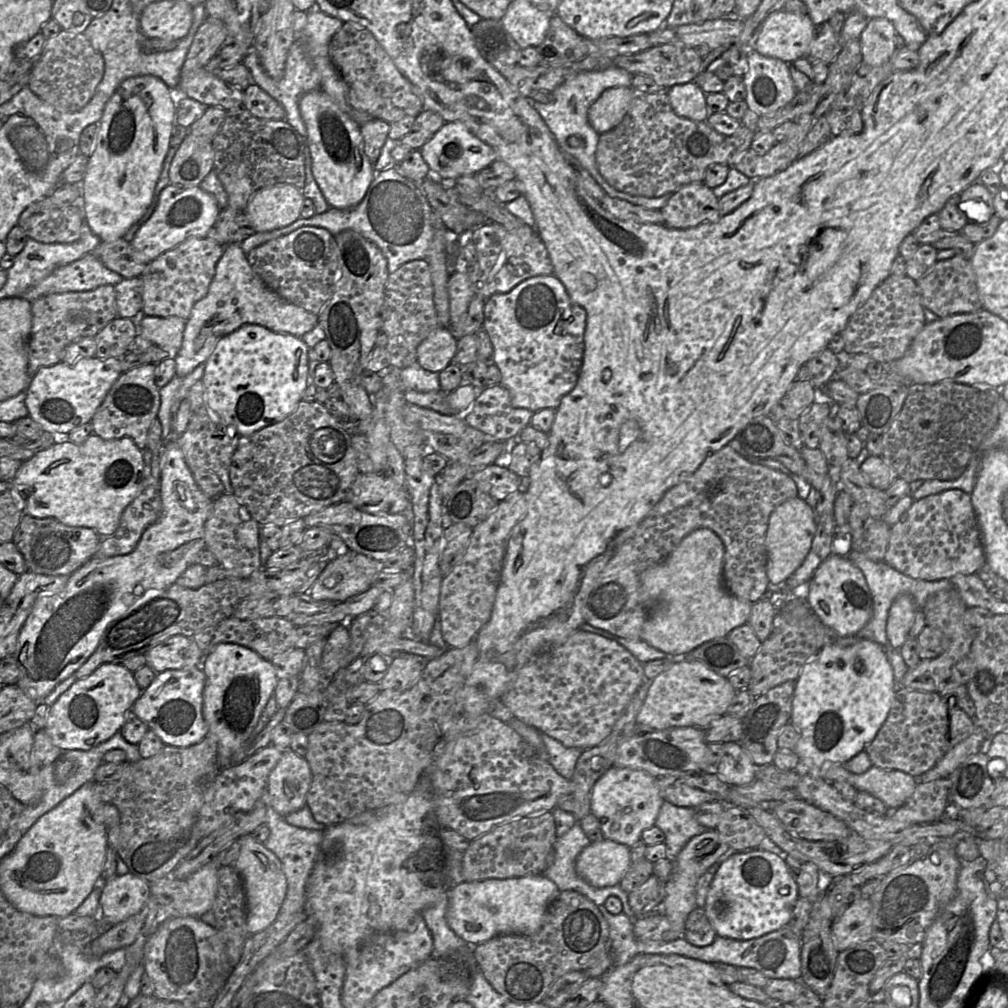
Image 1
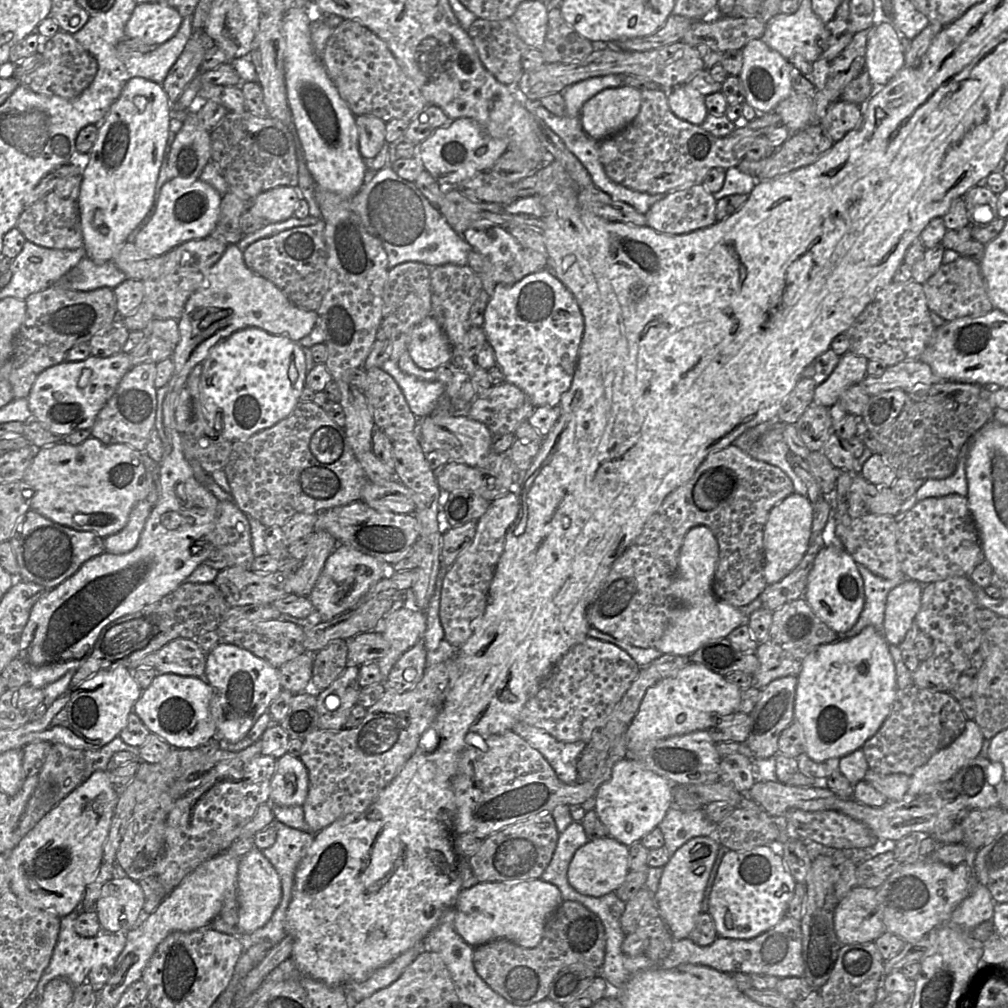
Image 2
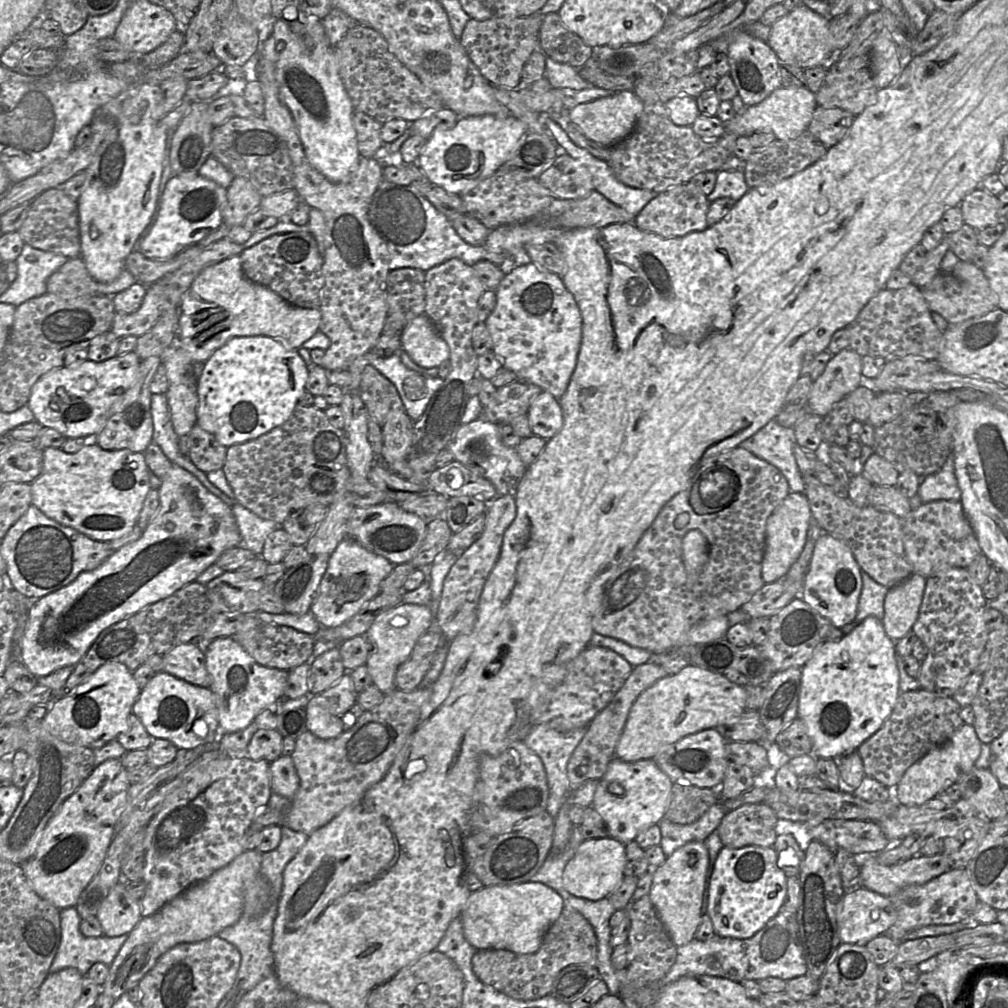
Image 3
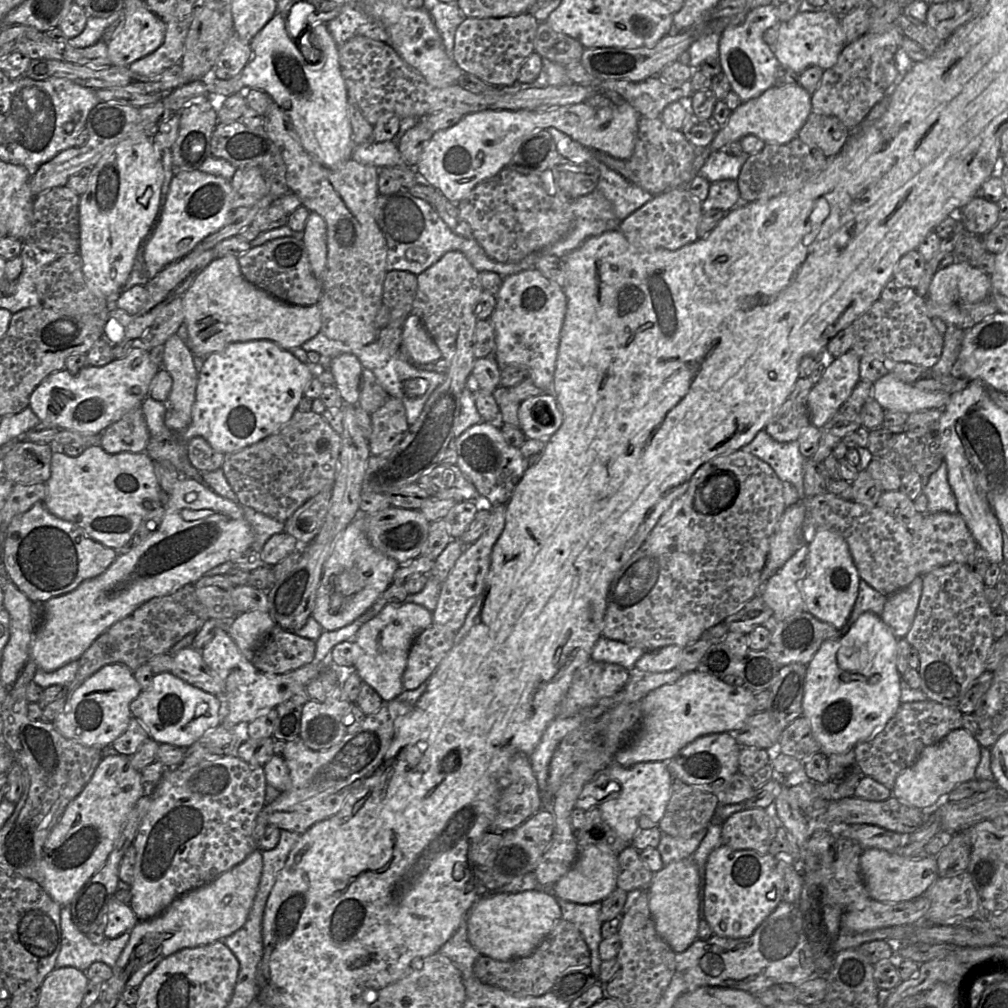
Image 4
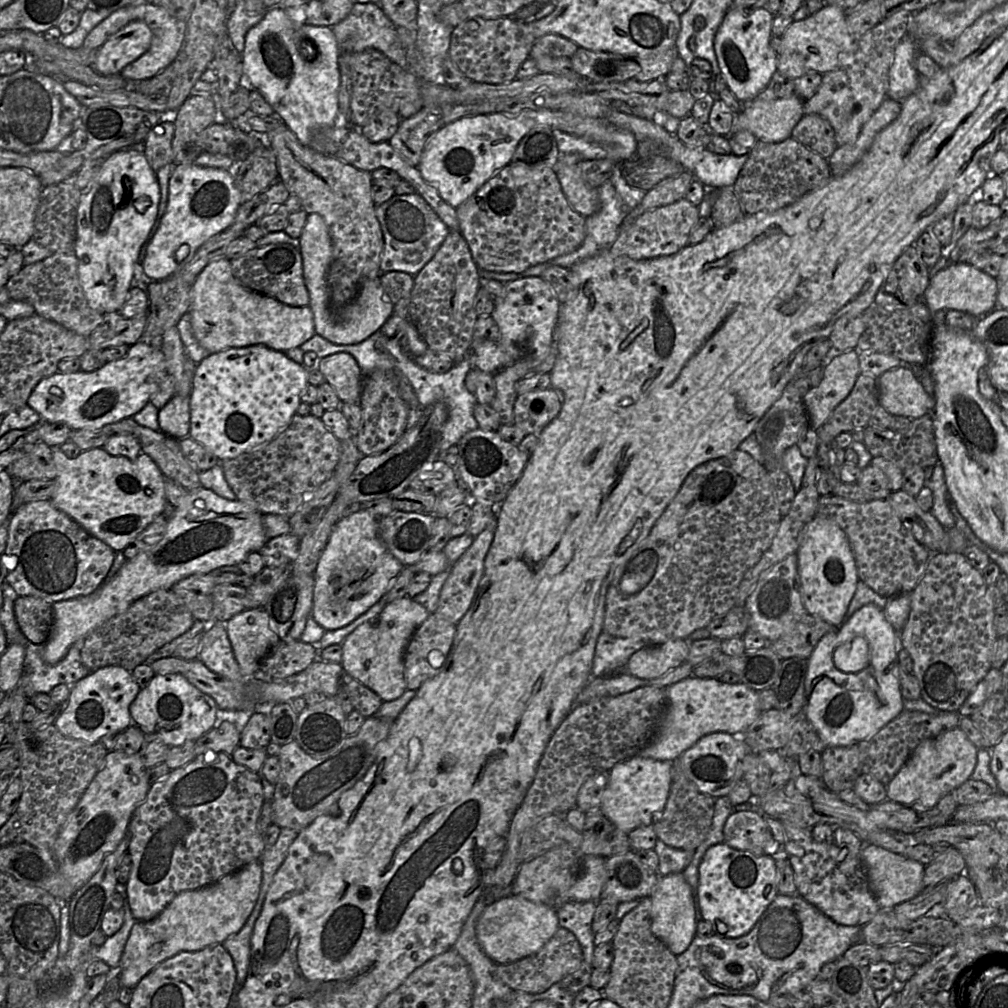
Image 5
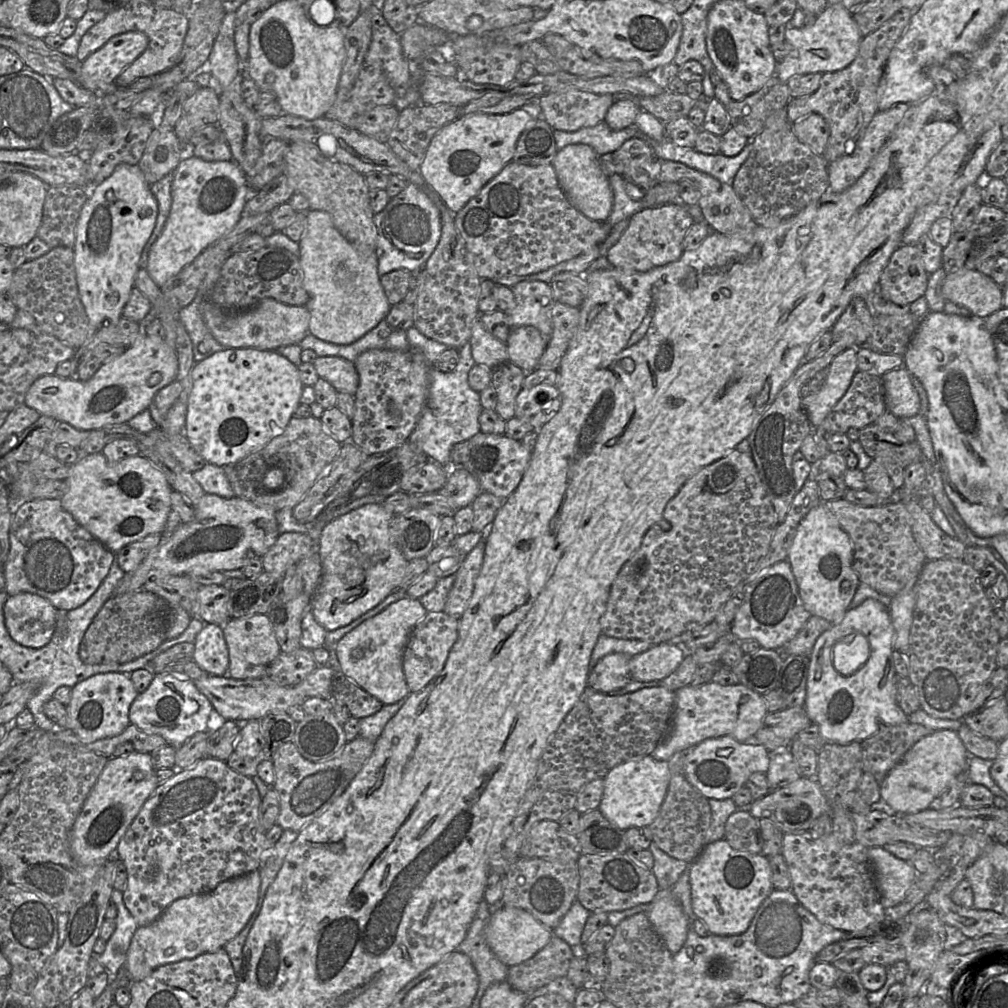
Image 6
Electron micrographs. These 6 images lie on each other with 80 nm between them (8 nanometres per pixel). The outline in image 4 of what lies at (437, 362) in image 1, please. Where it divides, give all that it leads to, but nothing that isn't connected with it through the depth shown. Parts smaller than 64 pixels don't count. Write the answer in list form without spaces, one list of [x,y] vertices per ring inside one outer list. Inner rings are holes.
[[[410,314],[402,326],[402,344],[419,365],[435,363],[442,357],[439,347],[416,314]]]

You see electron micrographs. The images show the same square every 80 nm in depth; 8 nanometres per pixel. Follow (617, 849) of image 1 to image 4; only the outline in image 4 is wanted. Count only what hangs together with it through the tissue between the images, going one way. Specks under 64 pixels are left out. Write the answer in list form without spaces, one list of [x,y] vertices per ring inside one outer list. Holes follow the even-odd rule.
[[[595,845],[579,849],[578,858],[573,867],[553,886],[552,894],[556,899],[563,899],[579,904],[601,902],[617,888],[618,854],[603,851]]]

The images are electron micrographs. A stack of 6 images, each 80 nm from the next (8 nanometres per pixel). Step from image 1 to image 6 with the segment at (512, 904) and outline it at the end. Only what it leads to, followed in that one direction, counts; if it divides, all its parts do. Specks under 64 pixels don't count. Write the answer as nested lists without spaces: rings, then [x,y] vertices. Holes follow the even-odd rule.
[[[497,905],[485,929],[486,942],[506,966],[517,965],[542,949],[551,939],[553,930],[536,920],[529,912],[511,906]]]

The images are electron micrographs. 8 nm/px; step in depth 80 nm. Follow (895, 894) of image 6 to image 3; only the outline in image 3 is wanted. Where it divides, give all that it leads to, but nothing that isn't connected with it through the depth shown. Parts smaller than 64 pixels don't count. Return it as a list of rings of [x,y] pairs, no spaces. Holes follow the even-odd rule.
[[[945,854],[916,855],[893,866],[881,865],[876,855],[865,855],[860,867],[860,885],[864,888],[892,897],[910,885],[923,885],[951,870],[951,859]]]

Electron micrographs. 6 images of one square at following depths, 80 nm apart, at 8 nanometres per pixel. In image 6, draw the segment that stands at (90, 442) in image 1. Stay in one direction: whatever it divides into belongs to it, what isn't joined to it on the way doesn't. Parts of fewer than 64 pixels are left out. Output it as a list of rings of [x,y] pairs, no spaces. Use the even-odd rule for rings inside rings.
[[[101,453],[83,454],[70,466],[65,479],[67,491],[60,499],[62,507],[91,535],[115,554],[124,546],[141,540],[150,534],[163,533],[171,509],[172,488],[166,476],[150,461],[138,454],[110,462]]]

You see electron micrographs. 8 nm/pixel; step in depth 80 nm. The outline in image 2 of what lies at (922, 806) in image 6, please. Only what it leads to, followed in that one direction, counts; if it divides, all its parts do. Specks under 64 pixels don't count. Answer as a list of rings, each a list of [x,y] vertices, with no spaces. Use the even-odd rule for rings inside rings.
[[[967,720],[959,737],[915,769],[910,776],[906,798],[916,798],[928,786],[951,780],[963,766],[979,755],[984,740],[978,724]]]

